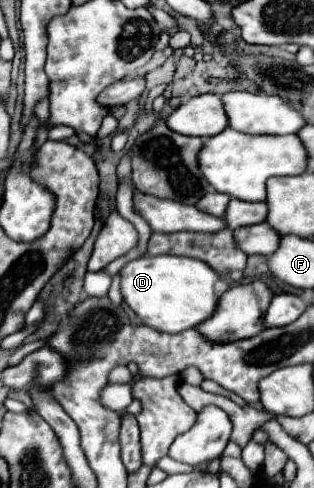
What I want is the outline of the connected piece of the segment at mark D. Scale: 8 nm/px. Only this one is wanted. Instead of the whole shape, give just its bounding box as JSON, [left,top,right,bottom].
[121,255,219,333]

